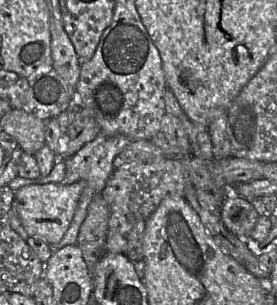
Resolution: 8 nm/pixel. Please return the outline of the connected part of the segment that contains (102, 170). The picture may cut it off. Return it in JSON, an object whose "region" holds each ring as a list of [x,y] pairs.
{"region":[[[100,132],[91,142],[85,144],[75,155],[65,160],[66,170],[63,184],[72,184],[82,180],[85,182],[85,187],[81,193],[73,220],[62,240],[57,245],[51,246],[53,251],[68,245],[77,244],[79,230],[86,218],[87,208],[90,202],[94,196],[101,194],[109,177],[115,170],[113,166],[114,158],[121,153],[130,142],[131,141],[124,135],[107,136]]]}

